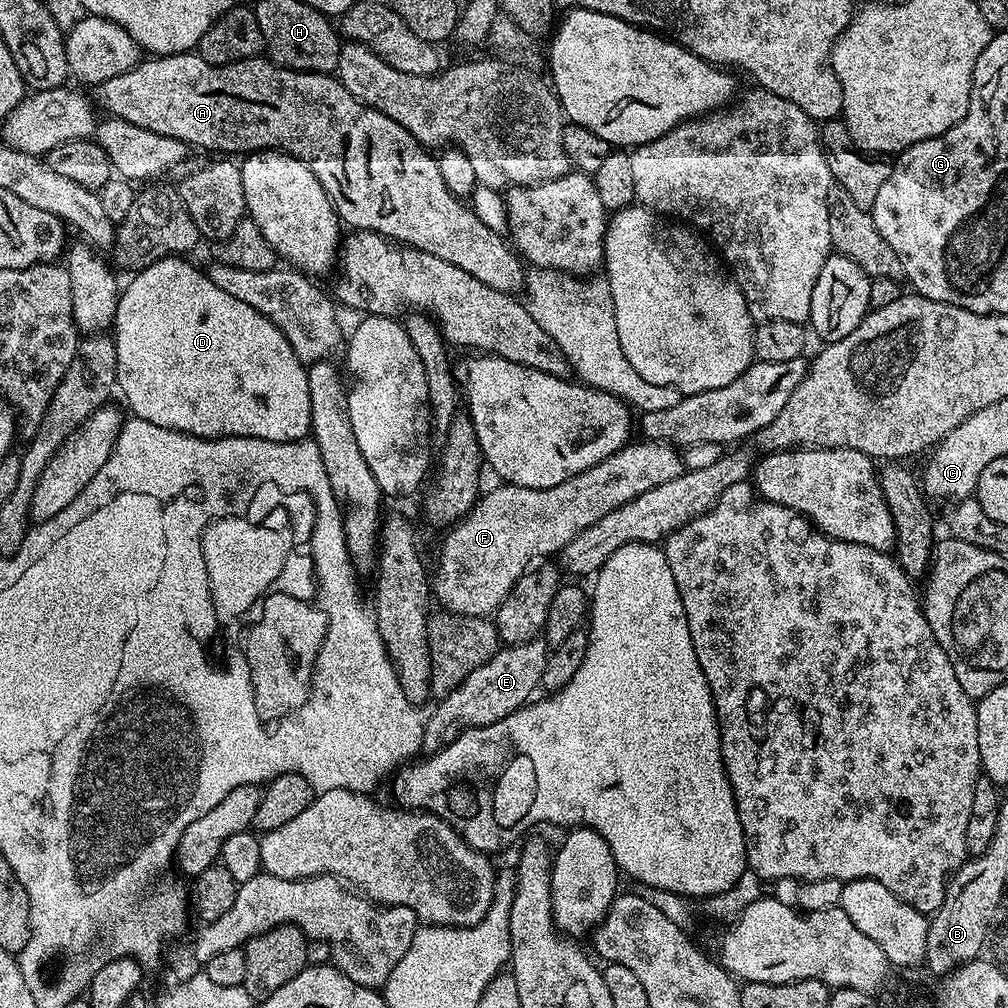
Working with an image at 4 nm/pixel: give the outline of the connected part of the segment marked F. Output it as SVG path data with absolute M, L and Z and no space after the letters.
M644 440L635 444L629 442L618 449L610 458L590 466L577 476L571 476L553 488L527 488L517 484L501 483L500 488L492 488L477 499L476 503L459 522L447 529L448 537L440 548L440 557L436 560L436 572L430 576L430 592L441 609L446 613L491 617L500 603L510 594L514 582L528 568L528 563L536 556L551 557L559 554L566 542L570 542L586 526L594 526L610 510L618 510L626 502L638 498L638 494L646 494L654 486L662 486L662 482L670 482L670 478L678 478L685 471L681 453L673 445L659 440Z

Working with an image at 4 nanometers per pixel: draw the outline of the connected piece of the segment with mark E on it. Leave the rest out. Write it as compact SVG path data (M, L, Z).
M540 638L530 641L528 644L509 644L501 647L484 665L478 667L469 677L466 677L452 693L448 693L445 697L435 701L436 709L430 714L427 713L424 722L423 751L428 754L437 752L444 745L454 742L454 738L458 738L466 730L490 726L494 722L514 714L514 710L524 707L537 695L535 692L538 692L540 688L542 670L546 670L549 651L547 643Z

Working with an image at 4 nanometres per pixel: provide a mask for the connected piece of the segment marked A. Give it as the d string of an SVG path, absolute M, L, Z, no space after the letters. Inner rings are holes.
M191 51L179 52L173 56L141 59L139 64L135 64L130 70L126 70L126 74L118 74L118 78L106 78L106 82L95 85L94 92L96 92L96 96L94 95L95 103L101 109L104 107L108 111L105 113L109 117L117 116L126 122L134 122L134 126L142 126L142 130L154 130L154 134L162 134L166 138L178 138L193 149L209 148L210 151L216 152L212 154L236 154L232 152L247 154L261 150L287 152L288 155L301 160L306 166L310 166L310 170L314 170L314 178L318 178L318 182L322 182L322 190L326 190L334 210L349 229L377 232L380 236L387 236L389 240L401 246L417 248L419 252L425 252L426 254L434 254L434 258L442 258L442 262L450 262L454 266L458 266L458 270L466 270L466 274L478 278L478 282L482 282L499 292L516 294L519 293L519 288L521 291L525 287L526 268L521 257L513 251L505 237L505 241L500 237L501 233L497 229L486 226L486 222L482 222L482 218L478 218L463 199L457 199L446 188L437 157L433 154L431 156L428 153L431 151L425 145L419 144L410 134L410 130L398 126L398 122L394 122L394 118L386 118L386 114L366 106L360 100L356 100L354 94L350 94L350 90L346 90L346 86L342 86L335 75L327 72L299 72L293 68L283 68L280 64L273 64L271 60L263 55L251 56L249 60L239 60L233 64L211 64L202 59L195 51Z

